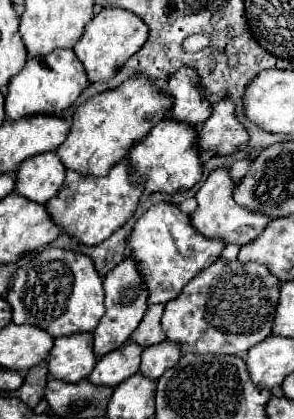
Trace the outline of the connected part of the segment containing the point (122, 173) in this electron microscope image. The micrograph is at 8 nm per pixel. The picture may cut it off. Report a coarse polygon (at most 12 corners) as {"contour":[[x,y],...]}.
{"contour":[[126,160],[108,176],[66,170],[46,202],[72,240],[96,246],[136,210]]}

